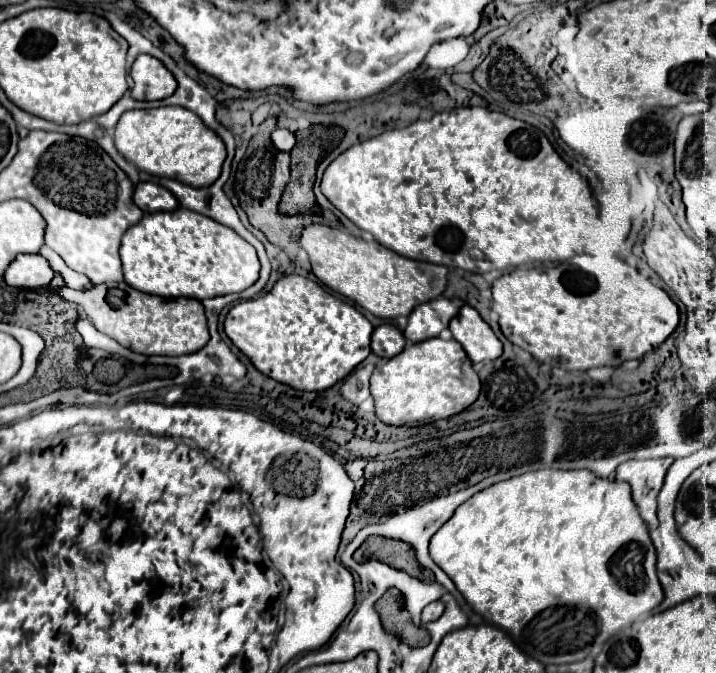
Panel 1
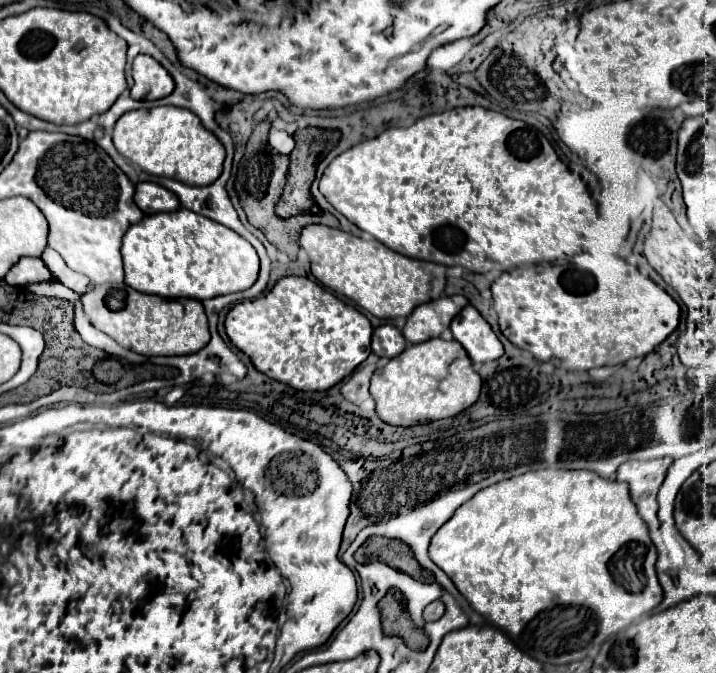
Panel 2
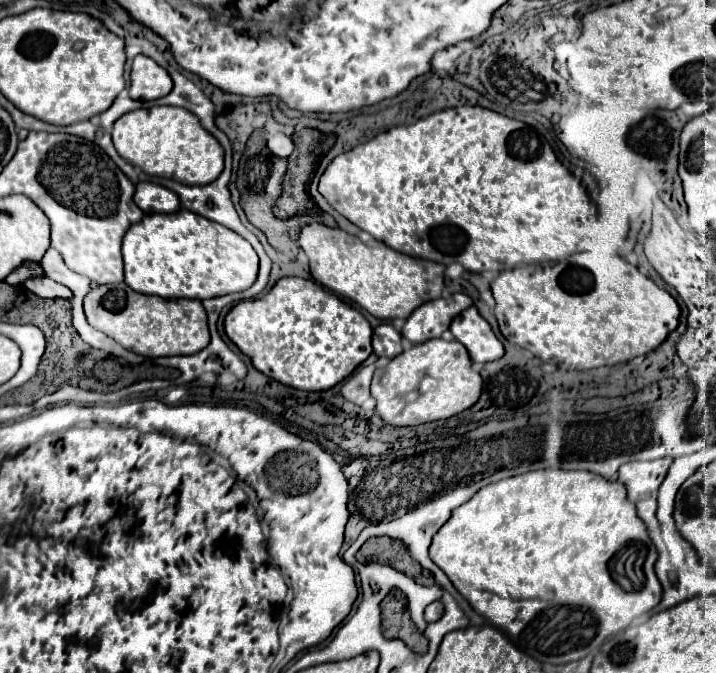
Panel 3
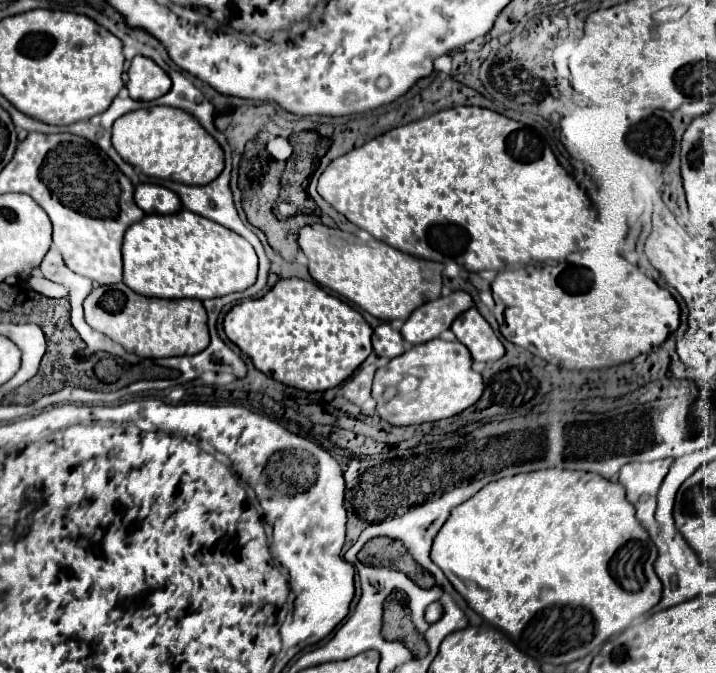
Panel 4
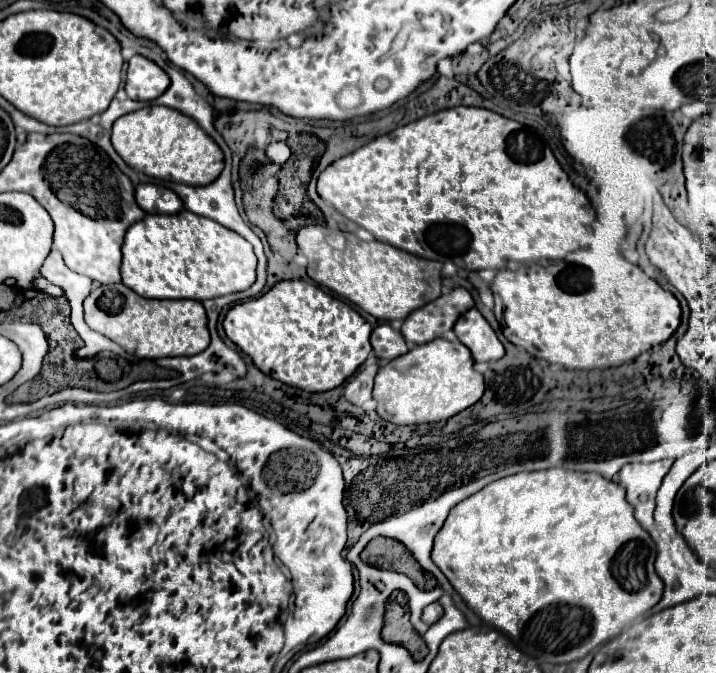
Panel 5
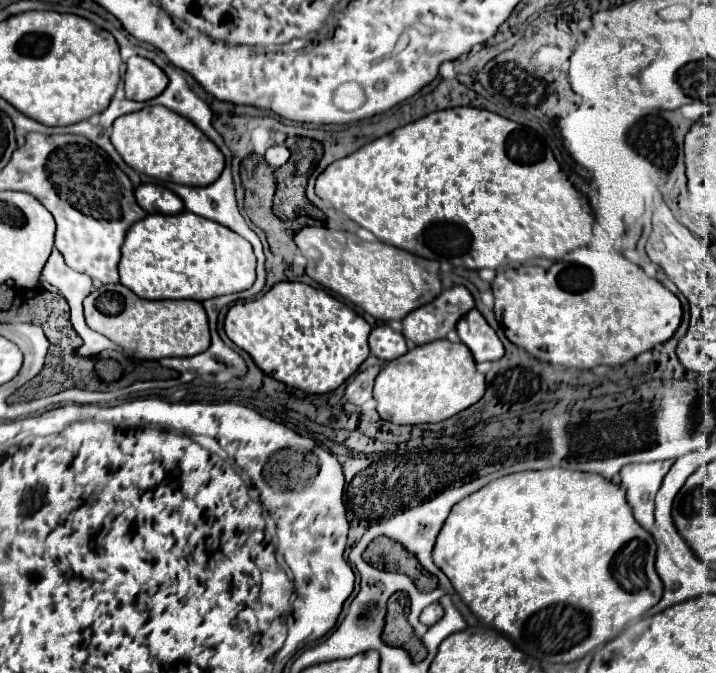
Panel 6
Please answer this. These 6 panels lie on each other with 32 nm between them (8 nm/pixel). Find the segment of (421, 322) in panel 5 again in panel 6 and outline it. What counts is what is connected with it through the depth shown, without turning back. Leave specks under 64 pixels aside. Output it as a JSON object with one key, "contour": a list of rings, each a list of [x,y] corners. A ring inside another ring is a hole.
{"contour":[[[466,286],[446,288],[438,298],[416,308],[402,320],[402,334],[410,344],[428,344],[446,338],[456,328],[456,322],[472,308],[474,298]]]}

